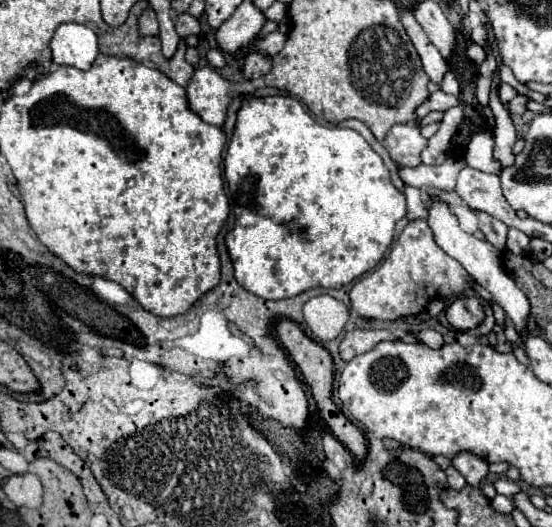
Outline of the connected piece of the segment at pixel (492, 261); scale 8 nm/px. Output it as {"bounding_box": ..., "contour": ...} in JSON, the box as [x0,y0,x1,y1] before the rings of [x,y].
{"bounding_box":[427,196,529,336],"contour":[[[431,196],[427,224],[433,230],[433,238],[435,238],[437,246],[445,254],[449,254],[451,258],[455,258],[469,272],[469,276],[475,282],[479,282],[493,296],[493,300],[507,312],[507,316],[511,318],[511,322],[515,324],[515,328],[519,330],[519,334],[525,336],[525,326],[527,326],[527,316],[529,316],[529,300],[515,286],[513,278],[509,278],[509,274],[505,272],[505,268],[503,268],[503,252],[497,250],[495,246],[491,246],[487,240],[477,240],[475,236],[463,232],[461,226],[459,226],[459,222],[457,222],[457,216],[451,214],[449,204],[443,202],[439,196]]]}

